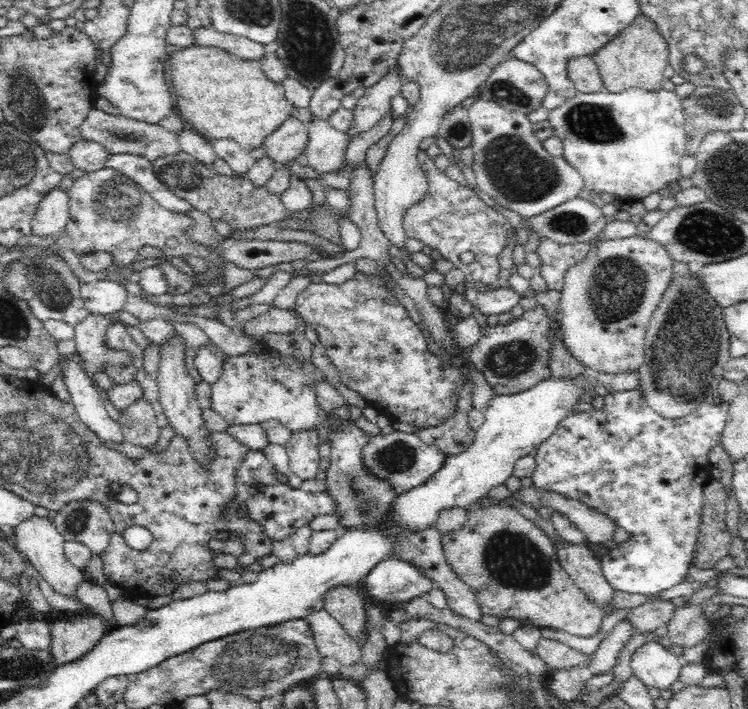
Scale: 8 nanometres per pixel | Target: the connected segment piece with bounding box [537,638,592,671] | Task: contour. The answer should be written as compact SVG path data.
M542 638L537 646L538 656L553 670L562 668L574 668L574 666L586 666L590 654L582 654L562 642Z

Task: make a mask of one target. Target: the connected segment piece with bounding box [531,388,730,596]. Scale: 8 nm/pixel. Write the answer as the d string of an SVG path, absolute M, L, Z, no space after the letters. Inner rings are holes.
M642 389L627 390L622 392L608 393L604 398L604 406L600 410L593 409L586 412L572 412L562 418L562 422L558 424L558 428L546 438L546 440L538 446L535 450L534 460L536 461L536 468L532 477L533 486L542 491L550 493L558 493L566 496L568 499L575 499L586 506L598 510L606 514L617 527L623 528L630 534L628 542L623 545L618 545L617 548L612 548L608 553L600 557L602 566L602 573L604 579L610 584L610 587L616 591L628 592L630 594L641 594L642 596L654 596L660 594L668 588L672 588L686 580L686 574L690 570L690 566L694 564L694 552L696 552L696 538L698 538L698 530L700 530L700 518L702 518L702 488L706 483L712 479L711 472L715 464L710 463L708 460L708 452L713 446L720 442L725 424L727 421L728 408L730 405L726 402L722 404L708 403L707 401L701 402L694 412L687 414L680 418L664 418L653 408L648 406L647 400L643 395Z

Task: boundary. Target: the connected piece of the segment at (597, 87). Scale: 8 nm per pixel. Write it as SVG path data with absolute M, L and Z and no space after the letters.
M590 56L574 58L569 61L567 70L574 82L577 93L593 94L607 91L597 65Z

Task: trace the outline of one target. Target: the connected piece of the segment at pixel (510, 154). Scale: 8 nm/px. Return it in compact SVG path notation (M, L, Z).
M478 96L468 110L473 134L471 147L474 151L474 163L472 169L477 186L484 194L493 198L498 205L514 210L523 219L532 218L532 216L538 216L546 210L556 208L556 206L578 197L580 191L585 189L583 176L574 167L570 166L563 157L554 157L542 147L542 141L534 136L532 122L527 114L508 110L496 102Z

